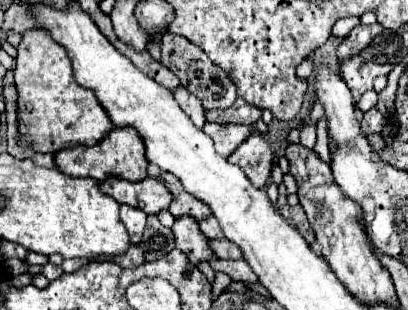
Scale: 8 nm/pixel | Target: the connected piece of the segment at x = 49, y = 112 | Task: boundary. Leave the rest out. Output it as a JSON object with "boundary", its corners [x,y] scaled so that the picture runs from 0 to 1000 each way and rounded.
{"boundary":[[[98,94],[54,119],[39,184],[44,281],[44,461],[74,468],[98,494],[142,494],[157,474],[235,468],[279,403],[221,287],[196,281],[176,248],[176,203],[162,158]]]}

